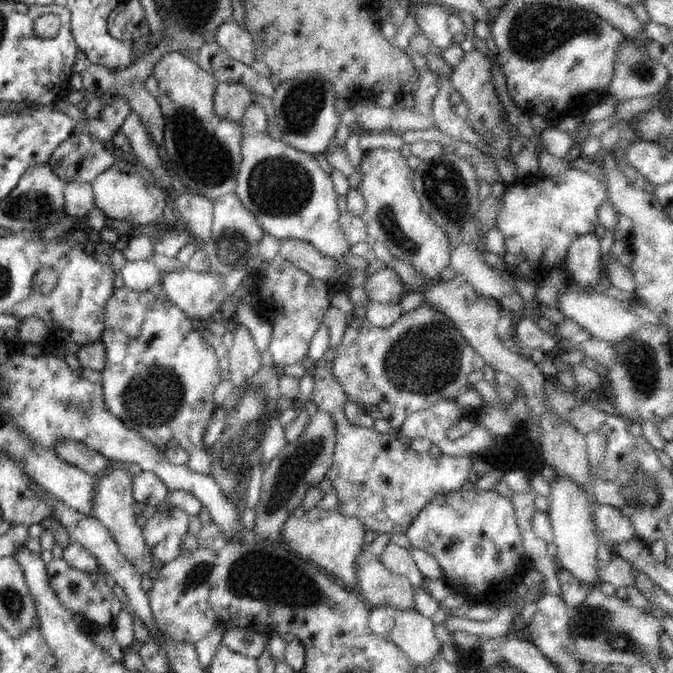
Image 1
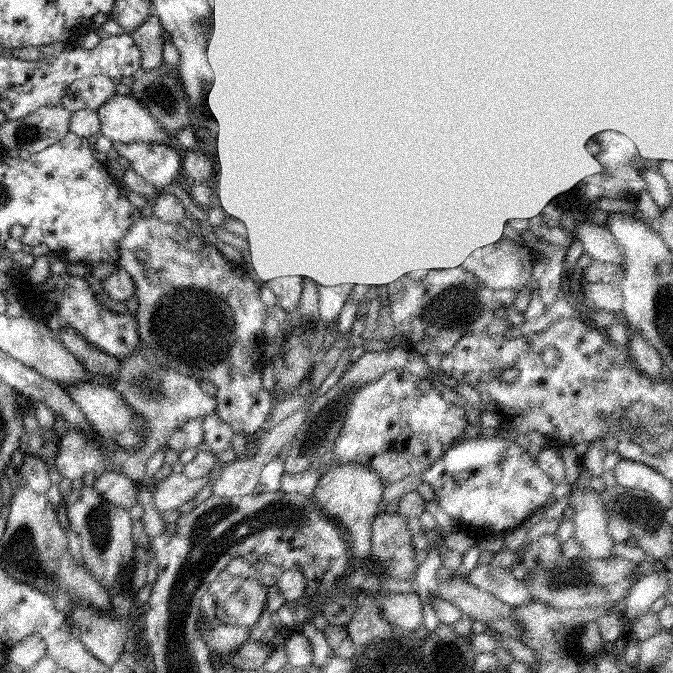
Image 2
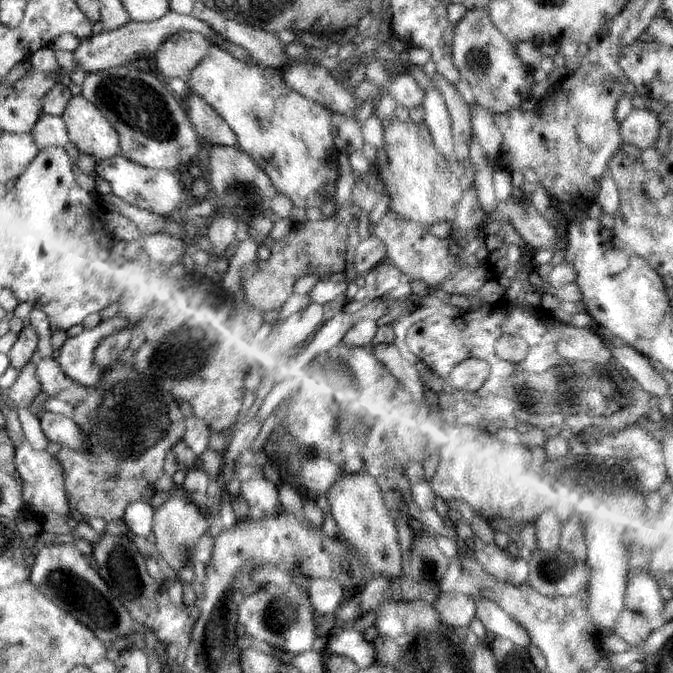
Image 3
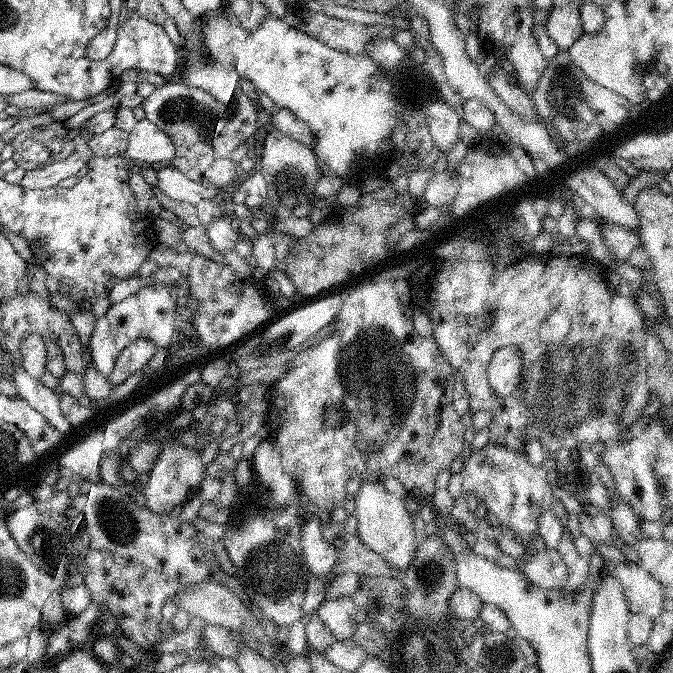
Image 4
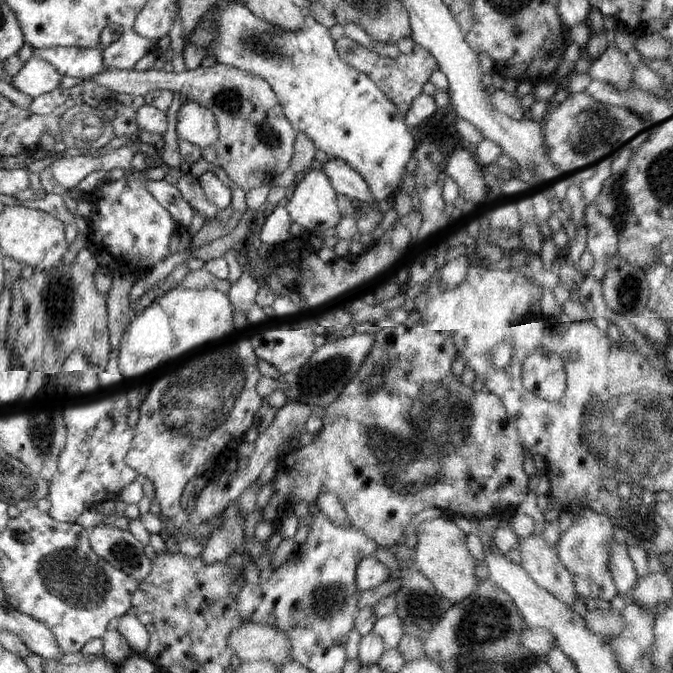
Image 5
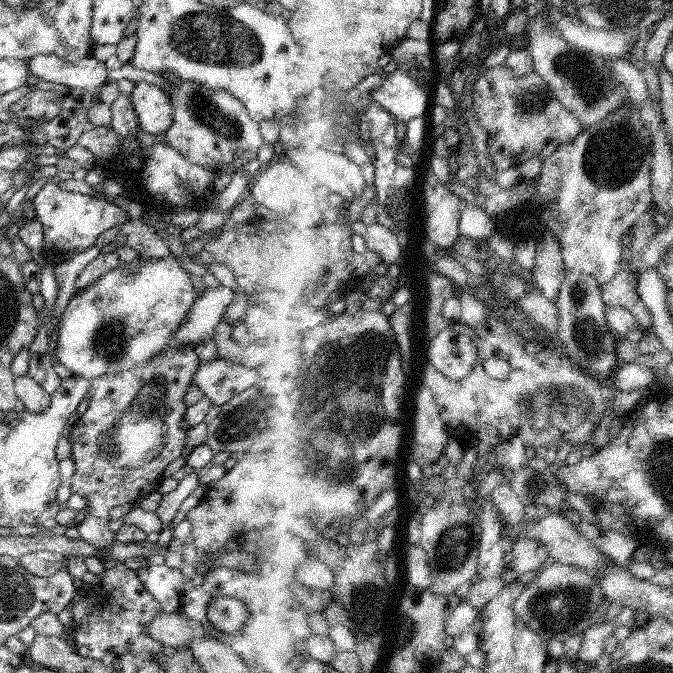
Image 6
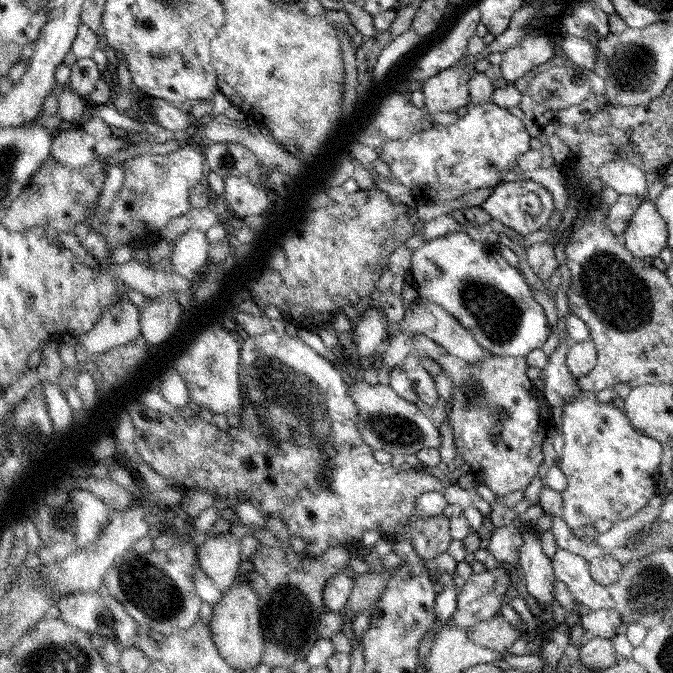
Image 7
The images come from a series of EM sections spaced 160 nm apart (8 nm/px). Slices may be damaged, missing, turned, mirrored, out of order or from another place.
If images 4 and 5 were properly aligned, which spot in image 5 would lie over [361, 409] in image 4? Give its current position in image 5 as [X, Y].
[408, 448]

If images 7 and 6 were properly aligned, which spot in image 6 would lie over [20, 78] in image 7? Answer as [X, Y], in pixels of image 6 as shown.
[565, 0]

